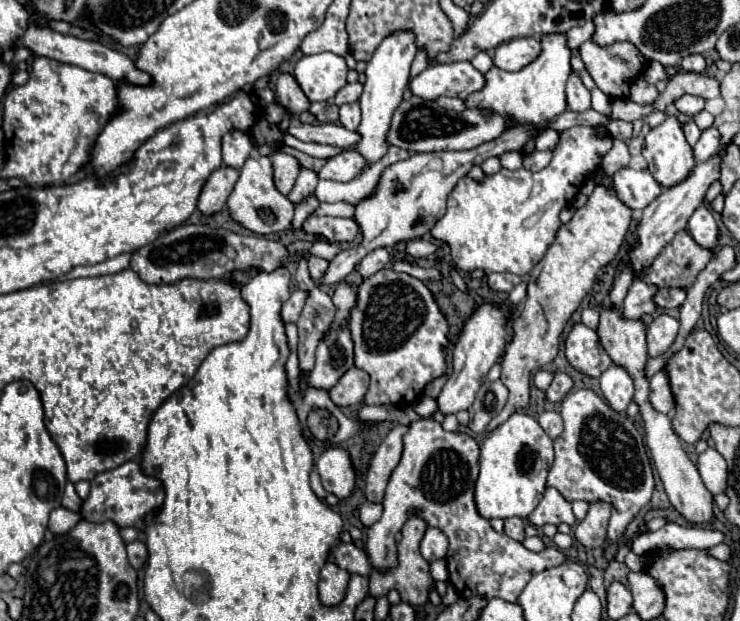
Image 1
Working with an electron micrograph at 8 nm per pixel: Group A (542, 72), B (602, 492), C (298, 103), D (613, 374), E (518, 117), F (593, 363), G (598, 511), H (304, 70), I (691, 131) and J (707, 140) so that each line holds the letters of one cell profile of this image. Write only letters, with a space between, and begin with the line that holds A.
A E
B
C
D
F
G
H
I
J

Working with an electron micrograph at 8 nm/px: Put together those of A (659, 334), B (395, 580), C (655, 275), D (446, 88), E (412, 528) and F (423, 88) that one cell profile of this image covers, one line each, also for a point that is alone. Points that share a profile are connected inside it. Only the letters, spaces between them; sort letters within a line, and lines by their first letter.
A
B E
C
D F

